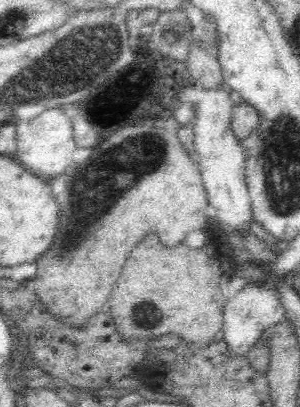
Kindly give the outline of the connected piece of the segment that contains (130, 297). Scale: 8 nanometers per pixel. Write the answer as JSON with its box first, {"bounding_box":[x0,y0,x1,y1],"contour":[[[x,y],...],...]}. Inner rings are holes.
{"bounding_box":[108,234,226,347],"contour":[[[159,234],[145,236],[129,254],[121,269],[121,276],[113,286],[113,304],[108,310],[119,324],[123,337],[162,336],[179,332],[179,336],[201,347],[212,346],[215,334],[222,330],[222,314],[226,299],[219,288],[225,273],[213,272],[213,254],[209,246],[191,250],[185,242],[165,246]],[[153,308],[153,310],[151,310]]]}

